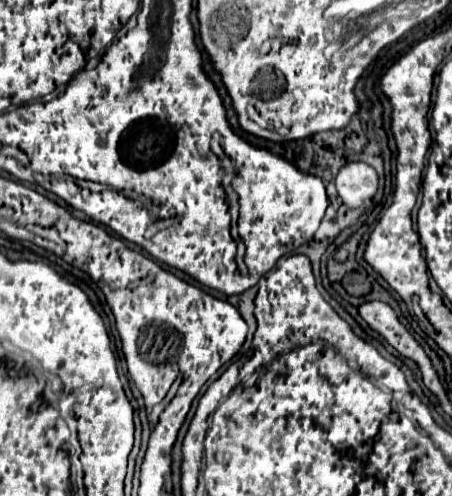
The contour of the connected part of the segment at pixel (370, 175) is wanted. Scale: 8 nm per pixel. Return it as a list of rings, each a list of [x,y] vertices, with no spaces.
[[[351,162],[351,164],[345,164],[337,174],[335,186],[341,200],[347,206],[357,208],[361,204],[365,206],[371,204],[371,198],[377,190],[377,182],[379,182],[377,174],[371,166],[363,162]]]

